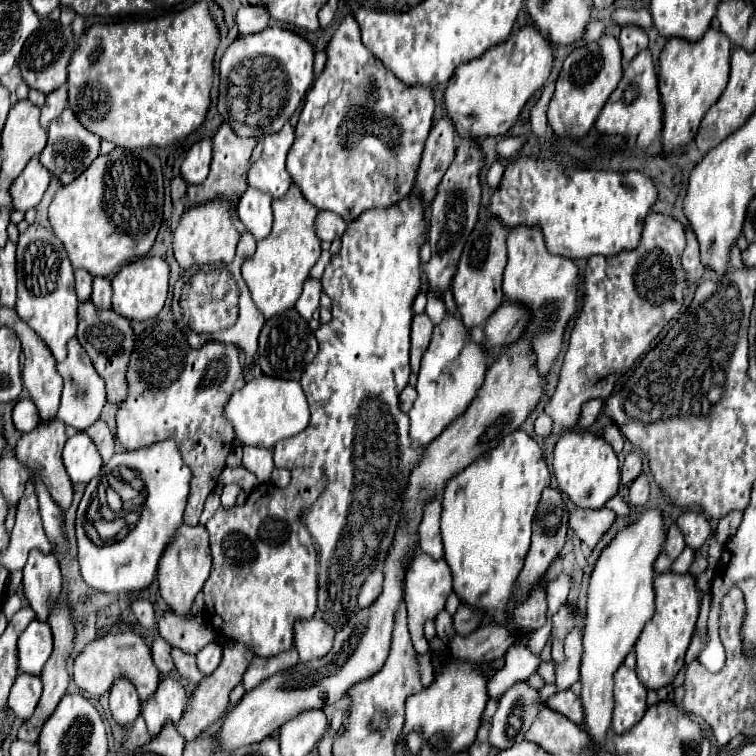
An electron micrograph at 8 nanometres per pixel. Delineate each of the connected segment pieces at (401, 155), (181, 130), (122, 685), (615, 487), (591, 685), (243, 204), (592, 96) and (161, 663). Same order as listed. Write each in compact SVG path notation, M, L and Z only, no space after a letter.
M349 15L343 19L343 23L339 25L339 29L335 31L333 39L327 45L327 63L323 73L315 79L313 87L307 93L299 123L295 127L295 143L287 155L287 171L293 179L293 185L297 185L301 189L303 199L307 199L313 207L319 207L321 211L335 211L343 221L351 221L357 219L365 209L383 209L383 207L391 207L395 203L399 203L401 199L405 199L411 193L411 187L415 183L415 171L419 169L419 159L425 147L425 139L429 135L431 129L431 119L433 119L433 95L429 87L407 87L403 85L375 55L371 55L363 43L361 43L361 35L359 35L359 25L357 21Z
M197 1L175 15L151 21L93 25L83 33L69 63L69 107L77 113L77 119L85 129L117 147L145 149L179 143L205 121L211 103L209 93L213 85L213 57L217 47L219 29L205 1Z
M119 677L113 683L111 693L109 693L109 709L113 713L113 719L125 727L129 727L133 723L133 719L141 713L137 691L129 679Z
M565 431L557 445L553 457L553 471L559 489L577 505L585 509L601 509L619 491L619 461L611 445L587 431Z
M649 509L639 517L639 521L627 525L609 541L609 545L601 551L601 555L591 571L589 587L587 587L587 613L585 613L585 635L583 635L581 701L583 701L583 709L585 709L585 727L595 743L605 739L605 733L611 725L613 673L619 669L625 655L633 649L645 623L653 617L653 611L655 611L655 607L653 607L653 577L655 577L653 563L659 557L659 551L663 551L665 535L667 535L667 529L665 529L665 521L663 521L663 513L659 509Z
M249 187L239 201L237 213L239 213L239 221L245 225L247 231L251 231L255 241L267 239L267 233L271 233L271 223L273 223L269 195L263 195Z
M603 35L599 41L591 45L583 45L573 49L559 73L555 93L549 103L549 125L557 135L573 135L583 137L595 125L599 111L603 109L609 95L617 89L623 75L623 57L621 47L615 37Z
M155 635L153 637L153 645L151 645L151 651L153 651L153 661L155 661L155 667L161 671L161 675L167 675L169 671L173 671L173 659L171 659L171 647L159 637Z

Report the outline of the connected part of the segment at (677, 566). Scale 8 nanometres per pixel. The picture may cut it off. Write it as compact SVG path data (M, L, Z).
M685 547L685 551L675 559L671 571L673 573L687 573L689 567L691 567L691 563L693 563L693 551L689 547Z

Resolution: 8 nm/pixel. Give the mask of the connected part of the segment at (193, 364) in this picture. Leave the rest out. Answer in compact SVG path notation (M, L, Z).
M173 317L133 323L133 331L135 349L127 369L129 395L117 411L117 439L127 451L165 439L177 443L185 465L193 473L185 523L197 525L205 499L215 489L217 477L225 469L225 459L233 449L233 427L227 423L223 407L245 385L239 349L215 341L193 349Z

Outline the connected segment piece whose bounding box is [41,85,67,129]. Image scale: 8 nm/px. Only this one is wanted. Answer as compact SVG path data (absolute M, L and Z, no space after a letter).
M63 85L63 87L59 87L57 91L53 91L51 95L47 95L47 101L45 101L43 109L41 109L43 129L47 129L49 123L63 113L65 107L67 107L67 87Z

